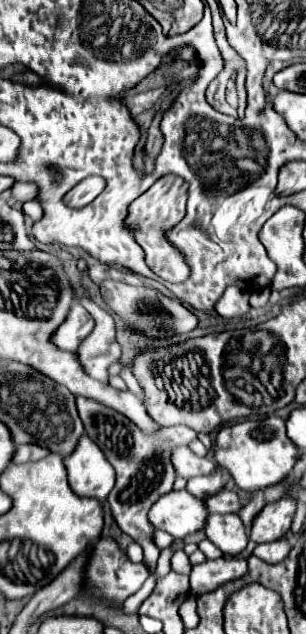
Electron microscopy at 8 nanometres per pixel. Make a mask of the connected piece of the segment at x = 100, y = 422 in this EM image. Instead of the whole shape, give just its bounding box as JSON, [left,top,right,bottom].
[75,395,197,573]

